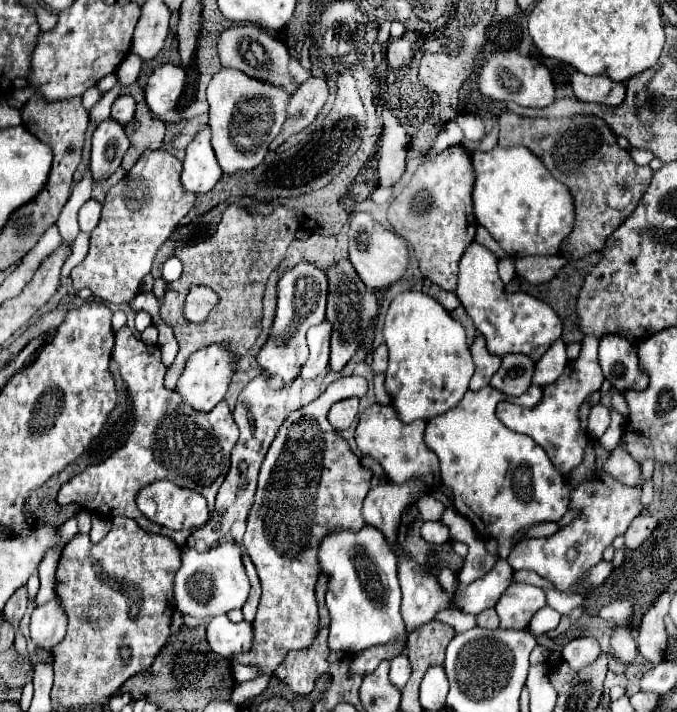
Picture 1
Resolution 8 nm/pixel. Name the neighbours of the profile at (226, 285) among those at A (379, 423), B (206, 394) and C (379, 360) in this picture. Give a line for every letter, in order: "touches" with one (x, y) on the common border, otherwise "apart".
A: apart
B: touches (195, 352)
C: apart

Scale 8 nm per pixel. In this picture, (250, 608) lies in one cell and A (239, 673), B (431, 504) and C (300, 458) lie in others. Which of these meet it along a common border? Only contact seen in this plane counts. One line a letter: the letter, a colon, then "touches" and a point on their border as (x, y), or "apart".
A: apart
B: apart
C: touches (259, 583)

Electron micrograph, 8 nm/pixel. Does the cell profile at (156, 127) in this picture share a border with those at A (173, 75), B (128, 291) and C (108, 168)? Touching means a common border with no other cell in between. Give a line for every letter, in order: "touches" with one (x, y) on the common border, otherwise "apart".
A: touches (147, 105)
B: touches (140, 157)
C: touches (129, 144)

